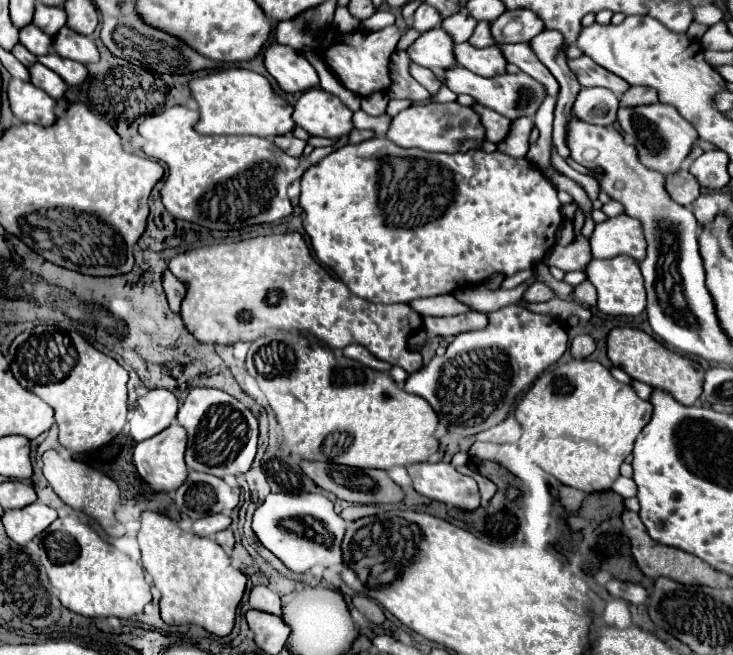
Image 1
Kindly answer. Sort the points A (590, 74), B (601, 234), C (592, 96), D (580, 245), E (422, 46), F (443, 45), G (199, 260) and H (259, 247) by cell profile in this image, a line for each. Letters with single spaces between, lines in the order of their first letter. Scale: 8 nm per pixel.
A
B
C
D
E F
G H

